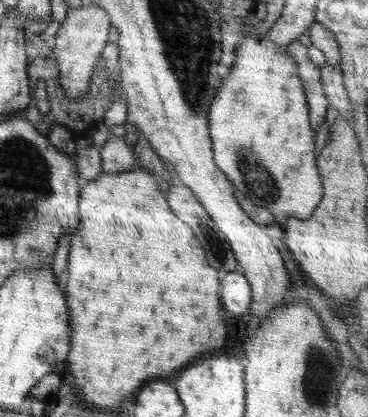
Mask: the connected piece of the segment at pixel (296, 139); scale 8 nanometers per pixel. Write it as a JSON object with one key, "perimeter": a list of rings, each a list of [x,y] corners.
{"perimeter":[[[253,34],[238,43],[231,68],[209,106],[208,124],[214,163],[228,181],[256,206],[266,208],[274,216],[298,216],[306,220],[313,214],[323,192],[314,152],[315,134],[296,63],[292,56],[271,40]]]}

